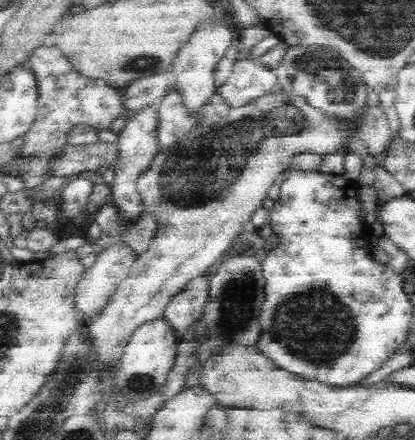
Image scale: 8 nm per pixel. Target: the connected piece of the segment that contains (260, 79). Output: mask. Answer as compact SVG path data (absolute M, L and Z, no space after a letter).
M246 58L235 61L226 83L215 89L215 95L230 108L242 108L277 90L276 81L272 69L259 60Z

